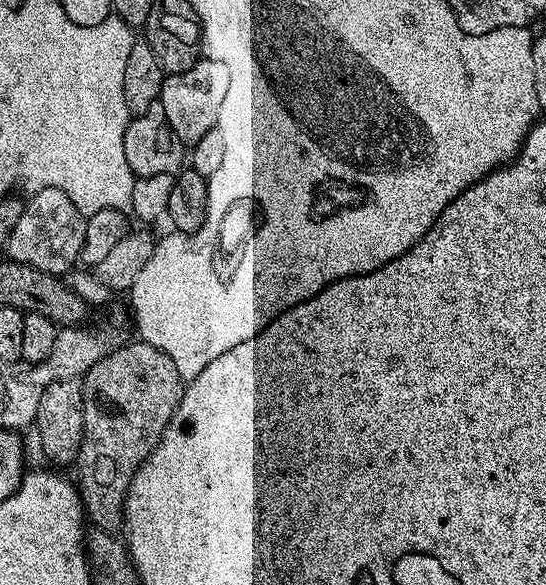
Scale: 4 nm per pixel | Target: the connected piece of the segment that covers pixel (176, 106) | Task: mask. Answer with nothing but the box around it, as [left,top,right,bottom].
[159,57,231,147]

